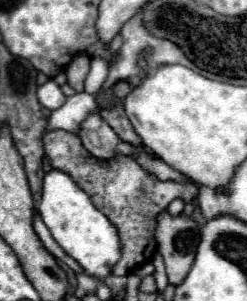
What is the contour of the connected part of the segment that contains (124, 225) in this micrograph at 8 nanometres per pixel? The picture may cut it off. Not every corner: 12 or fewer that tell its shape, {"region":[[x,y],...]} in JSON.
{"region":[[44,134],[66,172],[112,220],[124,276],[156,254],[156,218],[190,184],[160,182],[132,158],[98,160],[76,134]]}

